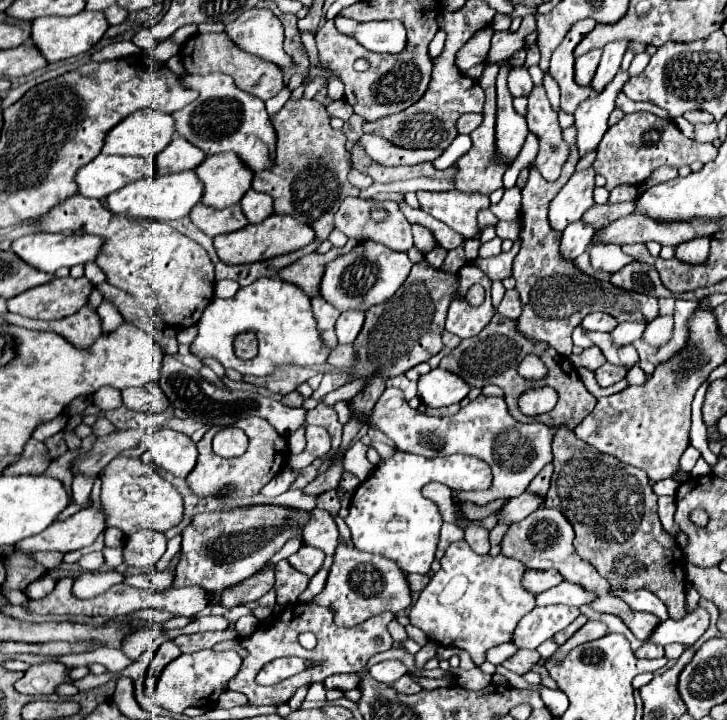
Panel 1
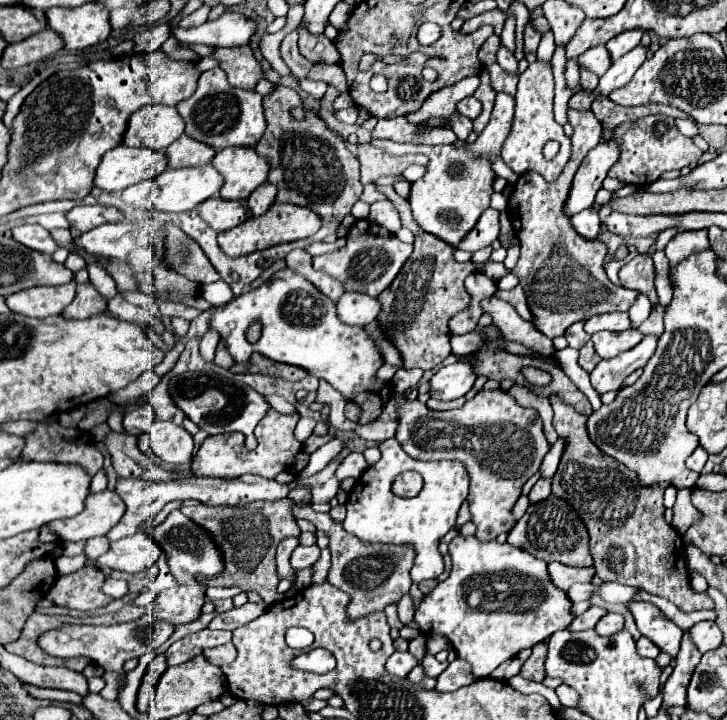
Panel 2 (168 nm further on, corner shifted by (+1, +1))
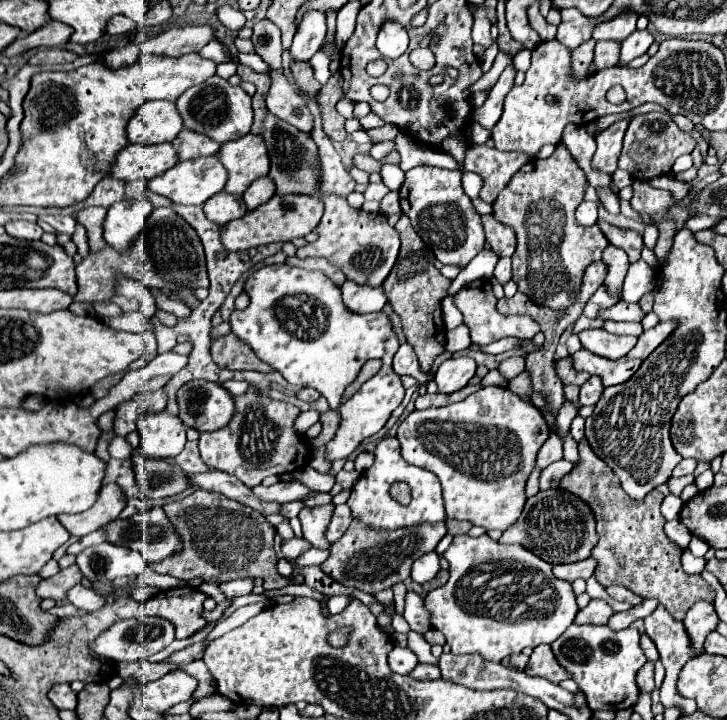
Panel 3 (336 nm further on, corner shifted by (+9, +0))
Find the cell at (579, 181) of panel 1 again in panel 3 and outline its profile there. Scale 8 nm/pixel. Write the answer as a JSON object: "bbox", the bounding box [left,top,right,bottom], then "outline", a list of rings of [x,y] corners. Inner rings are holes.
{"bbox":[593,118,629,174],"outline":[[[629,118],[617,120],[613,126],[609,126],[605,132],[601,132],[595,140],[597,140],[597,152],[593,156],[593,164],[607,172],[613,174],[617,170],[617,160],[621,154],[621,142],[623,142],[623,134],[629,126]]]}

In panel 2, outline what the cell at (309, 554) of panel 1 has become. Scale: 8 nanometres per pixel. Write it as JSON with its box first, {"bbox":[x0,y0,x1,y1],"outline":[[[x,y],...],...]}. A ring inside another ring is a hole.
{"bbox":[291,545,319,569],"outline":[[[311,545],[311,547],[297,547],[295,551],[293,551],[293,555],[291,555],[291,565],[293,565],[293,569],[307,569],[307,567],[313,567],[315,563],[317,563],[317,559],[319,559],[319,547],[317,545]]]}

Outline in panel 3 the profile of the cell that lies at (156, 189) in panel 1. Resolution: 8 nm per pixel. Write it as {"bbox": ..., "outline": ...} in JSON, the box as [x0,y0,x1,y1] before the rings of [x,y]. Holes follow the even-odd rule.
{"bbox":[149,156,227,204],"outline":[[[201,156],[201,158],[179,162],[177,166],[169,168],[165,174],[155,176],[153,180],[149,180],[149,190],[167,196],[175,204],[203,204],[211,196],[219,194],[225,182],[227,182],[227,170],[221,164],[221,160],[217,160],[217,156]]]}

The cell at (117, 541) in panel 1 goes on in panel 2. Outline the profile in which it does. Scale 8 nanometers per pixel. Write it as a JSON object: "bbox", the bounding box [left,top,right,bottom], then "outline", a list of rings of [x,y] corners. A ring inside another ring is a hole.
{"bbox":[85,537,109,559],"outline":[[[95,537],[95,539],[89,539],[87,541],[87,547],[85,547],[85,555],[89,559],[97,559],[101,557],[103,553],[109,551],[109,539],[107,537]]]}

